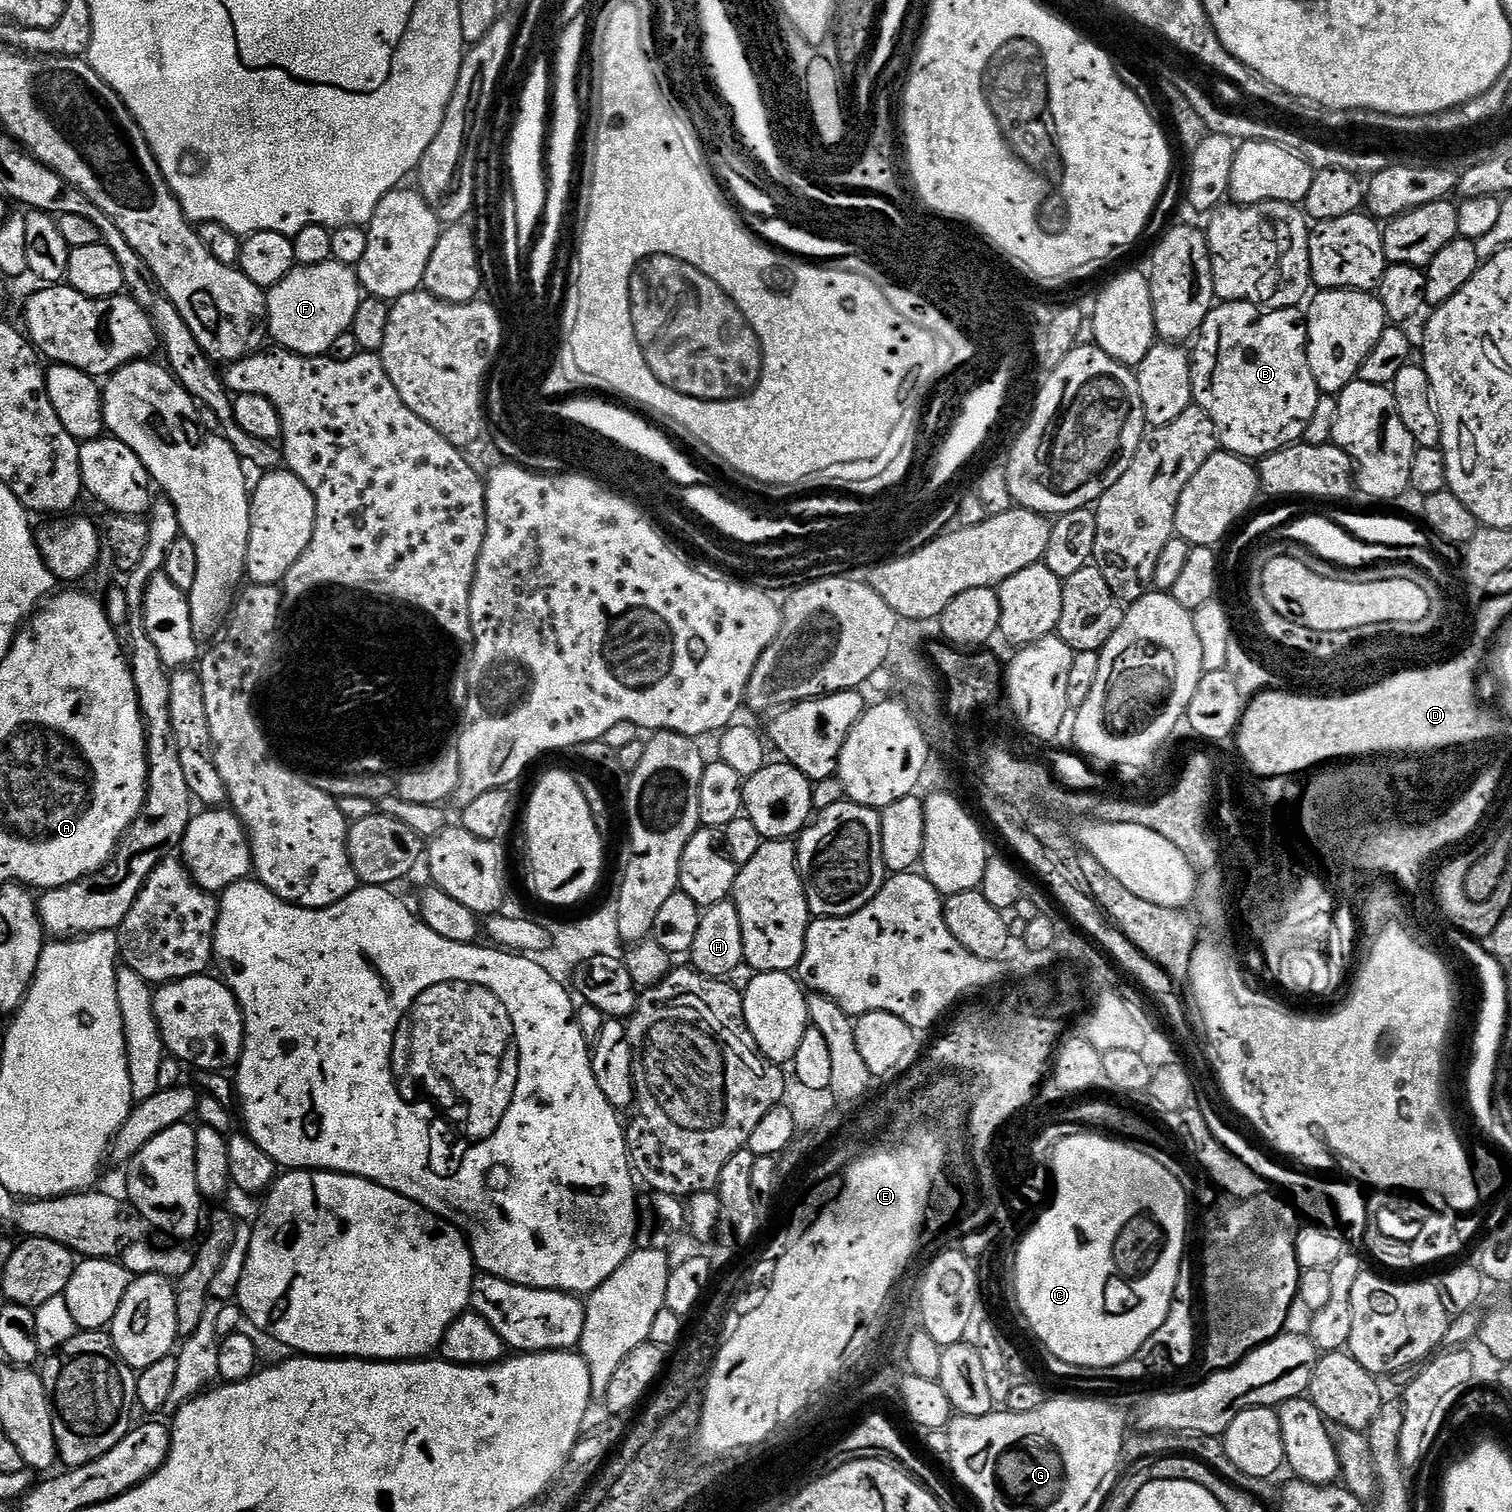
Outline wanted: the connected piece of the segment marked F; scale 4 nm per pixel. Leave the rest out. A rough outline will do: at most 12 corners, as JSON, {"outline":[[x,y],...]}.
{"outline":[[347,264],[293,268],[267,289],[268,333],[328,354],[362,299]]}

